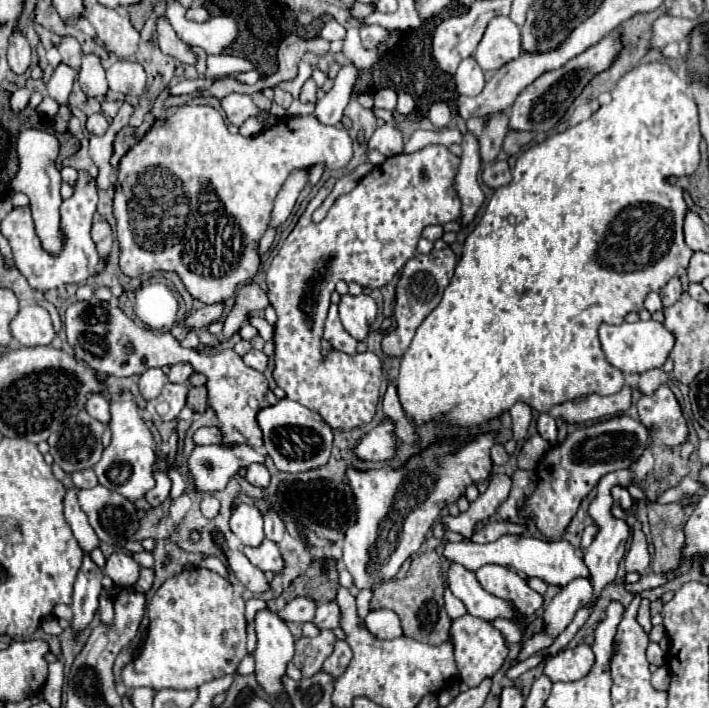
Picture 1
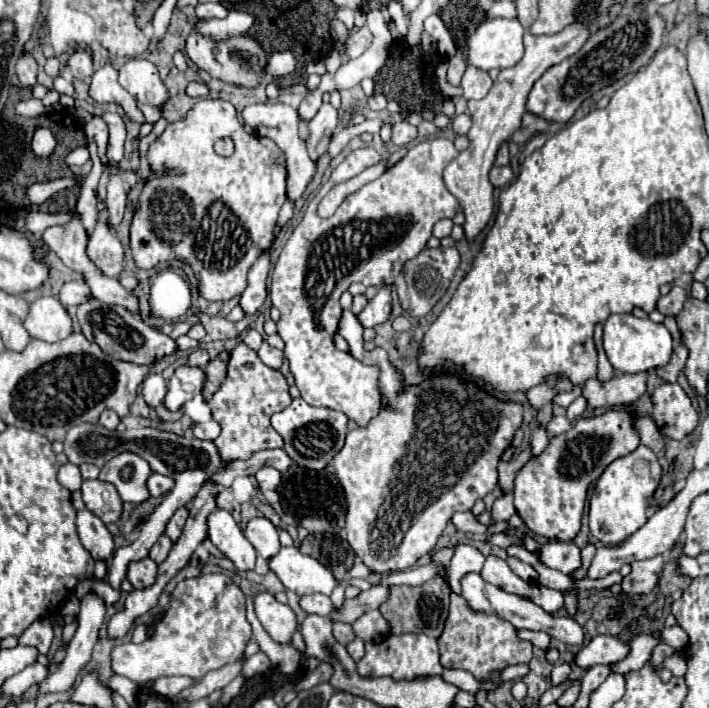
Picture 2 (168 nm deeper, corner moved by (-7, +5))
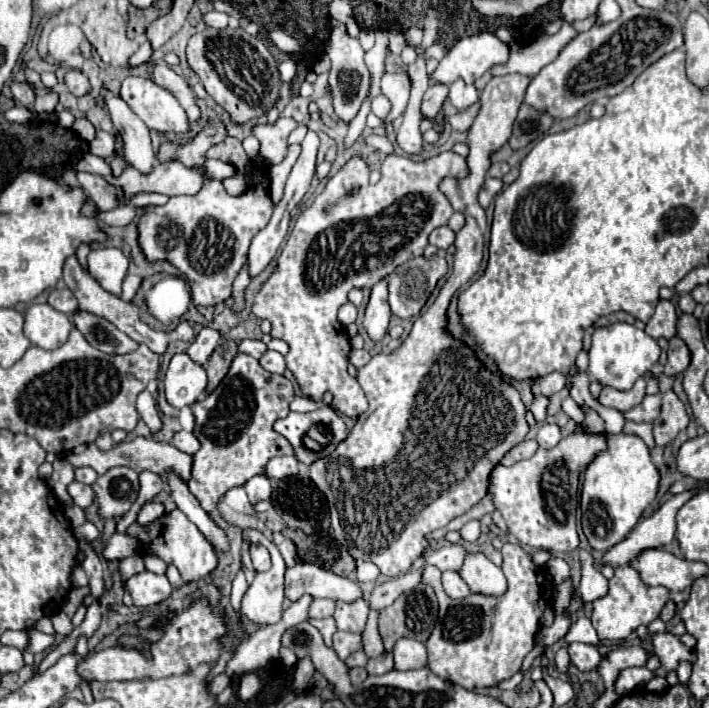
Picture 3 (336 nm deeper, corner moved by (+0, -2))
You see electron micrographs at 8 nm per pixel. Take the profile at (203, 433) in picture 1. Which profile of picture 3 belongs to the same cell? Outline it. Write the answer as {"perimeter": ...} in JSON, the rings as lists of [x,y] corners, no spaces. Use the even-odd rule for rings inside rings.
{"perimeter":[[[176,432],[172,438],[172,446],[184,454],[194,454],[198,450],[198,440],[194,440],[194,434],[190,432]]]}

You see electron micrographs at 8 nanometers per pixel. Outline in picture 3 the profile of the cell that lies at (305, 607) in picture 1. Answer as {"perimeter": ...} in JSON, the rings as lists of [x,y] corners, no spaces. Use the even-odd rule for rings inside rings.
{"perimeter":[[[318,598],[318,600],[312,602],[308,616],[310,616],[310,618],[328,618],[328,616],[334,614],[334,608],[336,608],[336,602],[334,602],[334,600]]]}

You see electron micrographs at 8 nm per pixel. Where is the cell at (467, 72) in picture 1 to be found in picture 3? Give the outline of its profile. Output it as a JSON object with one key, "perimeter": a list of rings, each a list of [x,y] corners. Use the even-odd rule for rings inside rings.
{"perimeter":[[[456,80],[448,90],[448,100],[456,110],[466,110],[470,104],[474,104],[474,100],[478,100],[474,84],[466,84],[464,80]]]}

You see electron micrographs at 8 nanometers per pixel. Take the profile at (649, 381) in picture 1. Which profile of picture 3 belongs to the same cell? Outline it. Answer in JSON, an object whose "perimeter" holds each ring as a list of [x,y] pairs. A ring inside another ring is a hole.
{"perimeter":[[[674,336],[670,340],[670,348],[668,348],[668,362],[664,364],[664,374],[668,376],[676,376],[680,372],[684,372],[690,364],[690,350],[684,344],[684,340],[680,336]]]}

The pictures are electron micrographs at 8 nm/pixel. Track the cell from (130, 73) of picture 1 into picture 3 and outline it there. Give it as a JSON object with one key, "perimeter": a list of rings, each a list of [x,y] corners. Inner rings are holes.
{"perimeter":[[[128,76],[120,90],[122,100],[140,116],[140,120],[162,132],[188,132],[190,122],[180,102],[150,78]]]}

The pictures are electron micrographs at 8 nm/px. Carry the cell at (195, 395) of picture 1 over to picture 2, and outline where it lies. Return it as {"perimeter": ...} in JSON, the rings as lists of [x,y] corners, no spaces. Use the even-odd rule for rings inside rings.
{"perimeter":[[[223,351],[223,353],[219,353],[217,359],[209,361],[209,365],[205,367],[205,383],[203,383],[205,401],[209,401],[213,397],[213,393],[221,387],[225,375],[227,375],[227,361],[229,361],[229,353]]]}

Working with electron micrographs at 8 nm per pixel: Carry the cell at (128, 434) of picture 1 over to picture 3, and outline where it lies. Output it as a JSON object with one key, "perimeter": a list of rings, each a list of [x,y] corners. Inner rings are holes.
{"perimeter":[[[112,468],[92,484],[98,512],[104,520],[124,516],[138,496],[138,474],[132,468]]]}

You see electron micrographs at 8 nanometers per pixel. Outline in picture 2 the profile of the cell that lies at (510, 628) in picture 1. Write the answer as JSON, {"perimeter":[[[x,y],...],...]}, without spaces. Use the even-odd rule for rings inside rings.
{"perimeter":[[[519,629],[519,631],[517,631],[517,635],[519,635],[521,639],[525,639],[525,641],[529,641],[529,643],[533,643],[533,645],[535,645],[535,647],[539,647],[539,649],[547,649],[547,647],[549,647],[549,641],[551,641],[551,637],[549,637],[547,633],[543,633],[543,631]]]}

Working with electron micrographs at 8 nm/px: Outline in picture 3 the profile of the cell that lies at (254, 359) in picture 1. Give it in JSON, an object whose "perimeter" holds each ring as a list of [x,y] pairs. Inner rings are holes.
{"perimeter":[[[268,350],[262,358],[260,358],[260,366],[268,372],[274,372],[274,374],[284,374],[286,370],[286,360],[280,352],[272,352]]]}

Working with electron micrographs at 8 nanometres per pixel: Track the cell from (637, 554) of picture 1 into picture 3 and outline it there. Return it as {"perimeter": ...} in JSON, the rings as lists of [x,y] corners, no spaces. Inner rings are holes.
{"perimeter":[[[618,566],[614,576],[608,580],[608,594],[594,600],[592,626],[596,628],[600,640],[624,640],[628,638],[640,624],[648,626],[652,620],[660,616],[660,610],[670,600],[670,592],[662,586],[646,586],[638,580],[638,572],[630,566]]]}

